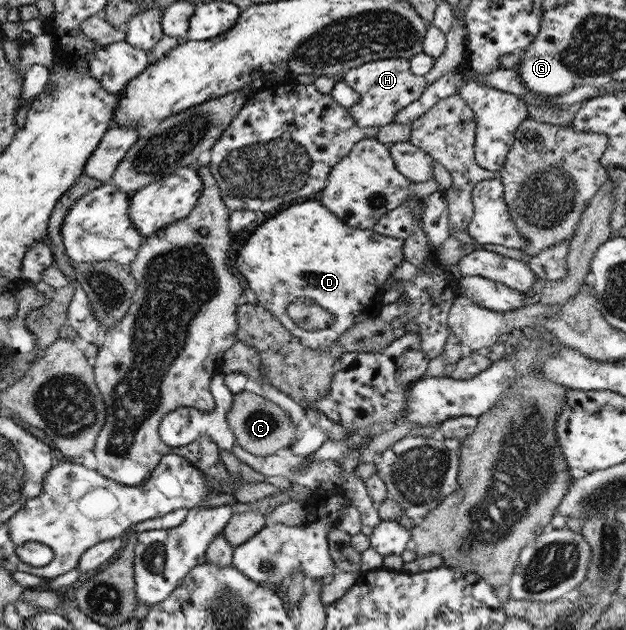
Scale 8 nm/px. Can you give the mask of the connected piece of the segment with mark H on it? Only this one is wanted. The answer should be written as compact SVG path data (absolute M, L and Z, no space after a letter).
M380 59L360 64L341 76L341 79L360 95L360 101L349 108L350 114L354 116L354 120L360 128L384 127L384 125L394 122L394 115L400 109L404 109L422 95L427 85L426 79L423 76L414 75L410 71L410 66L407 59Z

